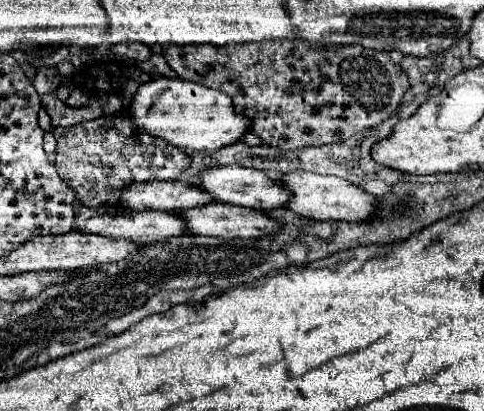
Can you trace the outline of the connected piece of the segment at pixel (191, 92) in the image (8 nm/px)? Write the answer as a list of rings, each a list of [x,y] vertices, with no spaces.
[[[154,78],[142,84],[130,106],[124,110],[124,116],[128,116],[138,130],[166,140],[186,152],[218,150],[230,142],[240,140],[250,126],[248,118],[234,112],[228,94],[180,78]]]

